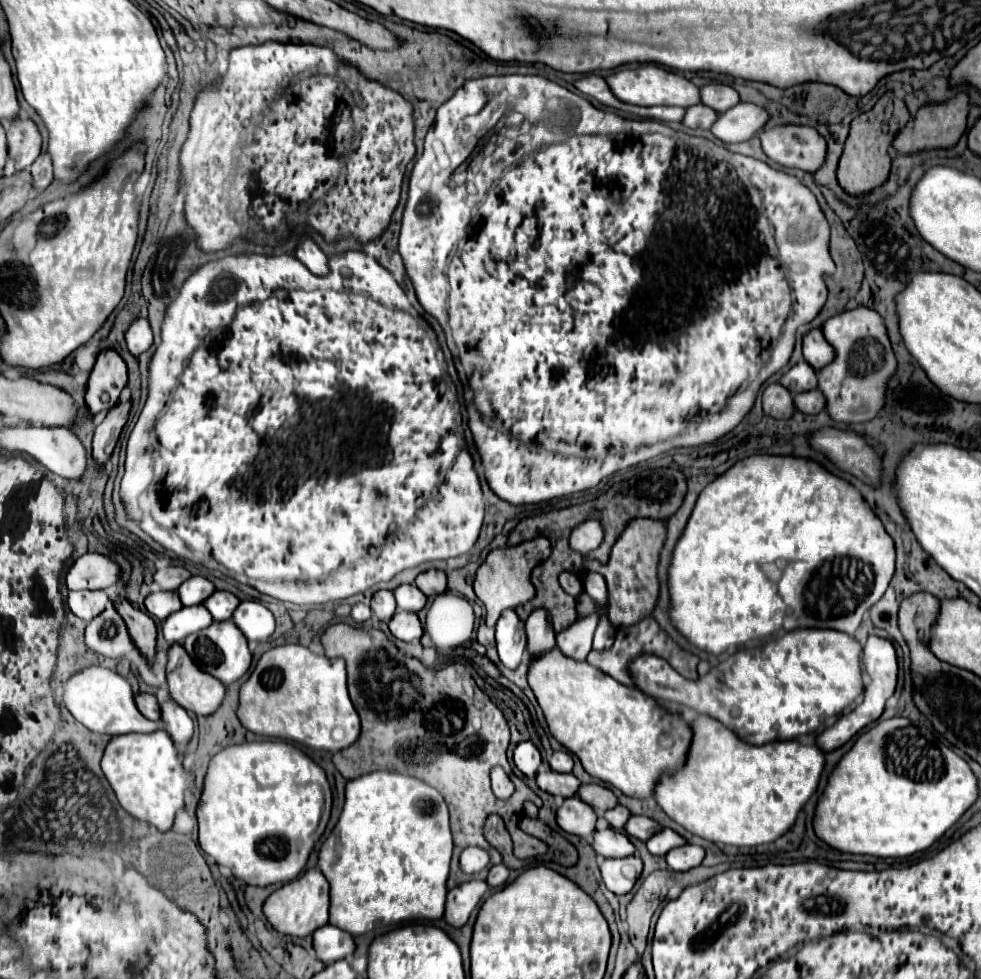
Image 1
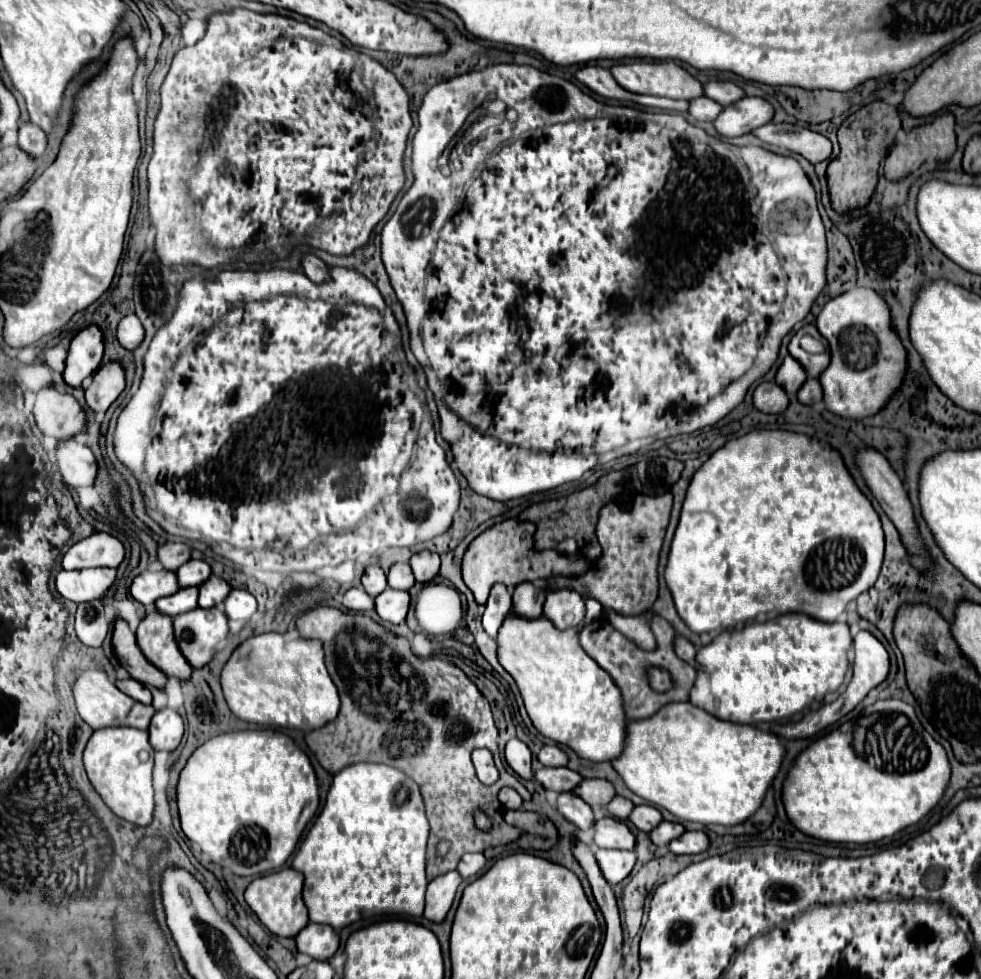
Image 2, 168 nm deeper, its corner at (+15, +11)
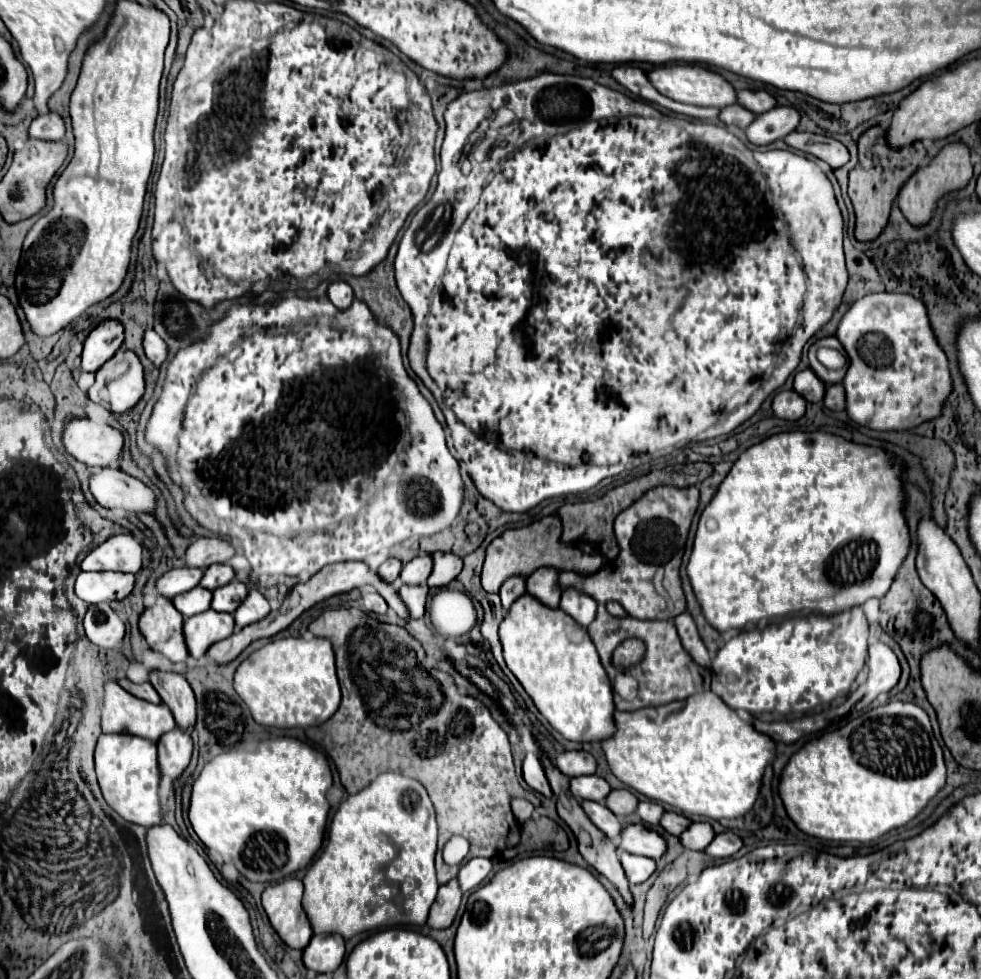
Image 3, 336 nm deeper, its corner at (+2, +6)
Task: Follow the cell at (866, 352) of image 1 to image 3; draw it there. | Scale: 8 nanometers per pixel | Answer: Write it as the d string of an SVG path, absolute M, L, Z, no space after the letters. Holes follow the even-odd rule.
M898 293L866 295L846 311L836 337L850 357L844 389L846 411L856 423L878 431L904 431L942 413L952 377L920 299Z

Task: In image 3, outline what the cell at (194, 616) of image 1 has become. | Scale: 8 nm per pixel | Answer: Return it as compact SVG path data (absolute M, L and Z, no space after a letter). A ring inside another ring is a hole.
M194 587L178 597L172 599L174 601L174 607L184 615L184 617L192 617L192 615L198 615L198 613L204 613L210 609L210 603L212 603L212 593L204 587Z

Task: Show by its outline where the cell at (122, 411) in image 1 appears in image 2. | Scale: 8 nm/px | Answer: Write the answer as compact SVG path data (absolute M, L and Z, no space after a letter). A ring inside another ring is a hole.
M103 364L95 374L91 386L85 390L85 400L91 412L105 412L125 388L125 374L121 364Z

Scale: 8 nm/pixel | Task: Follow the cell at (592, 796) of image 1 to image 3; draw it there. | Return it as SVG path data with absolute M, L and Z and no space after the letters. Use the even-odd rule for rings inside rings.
M618 789L618 791L610 791L610 795L606 797L604 805L618 817L626 817L630 813L636 811L638 807L638 799L628 791L628 789Z

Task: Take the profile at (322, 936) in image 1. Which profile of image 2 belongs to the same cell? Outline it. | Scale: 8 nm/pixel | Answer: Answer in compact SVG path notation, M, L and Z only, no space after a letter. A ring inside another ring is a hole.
M307 924L295 940L297 950L313 960L329 960L339 948L337 932L325 924Z

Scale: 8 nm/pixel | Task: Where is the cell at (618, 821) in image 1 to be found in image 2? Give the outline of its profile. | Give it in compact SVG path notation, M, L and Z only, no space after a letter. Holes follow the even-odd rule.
M615 796L615 798L609 802L609 806L605 806L605 808L607 808L607 812L609 812L613 818L617 818L617 820L627 820L633 804L631 804L627 798Z

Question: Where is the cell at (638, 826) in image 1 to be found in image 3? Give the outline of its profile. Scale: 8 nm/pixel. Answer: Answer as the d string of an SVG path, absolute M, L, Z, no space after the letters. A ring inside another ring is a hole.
M666 813L662 817L662 827L672 833L672 835L682 835L682 831L688 829L688 825L692 825L692 819L684 817L684 815L678 815L678 813Z

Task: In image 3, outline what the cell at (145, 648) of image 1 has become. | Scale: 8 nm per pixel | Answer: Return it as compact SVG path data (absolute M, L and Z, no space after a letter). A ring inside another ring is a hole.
M152 671L150 683L158 691L160 699L168 705L170 713L176 719L176 725L190 729L196 723L196 699L188 681L180 673Z

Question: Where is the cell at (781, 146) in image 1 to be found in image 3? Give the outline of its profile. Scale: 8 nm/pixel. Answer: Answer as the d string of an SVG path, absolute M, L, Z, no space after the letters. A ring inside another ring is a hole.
M794 131L794 133L786 135L784 141L786 141L790 147L798 149L798 151L810 153L810 155L826 161L832 169L838 169L838 167L846 165L848 159L850 159L848 149L846 149L840 141L830 139L830 137L826 137L826 135Z

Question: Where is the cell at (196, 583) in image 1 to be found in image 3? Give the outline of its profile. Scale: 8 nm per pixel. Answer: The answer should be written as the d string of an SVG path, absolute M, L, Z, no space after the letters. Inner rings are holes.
M210 565L204 571L204 577L202 577L200 585L214 591L214 589L230 583L232 579L234 579L234 569L230 565Z

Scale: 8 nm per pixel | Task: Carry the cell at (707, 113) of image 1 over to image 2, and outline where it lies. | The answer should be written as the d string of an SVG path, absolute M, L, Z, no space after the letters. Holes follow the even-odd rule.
M705 96L689 100L689 114L691 114L695 120L699 120L699 122L703 122L703 120L713 120L713 118L721 112L721 108L723 108L721 104L713 102L711 98L705 98Z

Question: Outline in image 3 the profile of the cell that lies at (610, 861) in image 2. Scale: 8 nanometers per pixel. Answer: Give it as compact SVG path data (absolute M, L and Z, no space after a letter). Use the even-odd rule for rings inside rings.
M622 853L620 861L622 861L622 867L624 867L630 883L644 883L656 871L656 861L648 859L648 857Z

